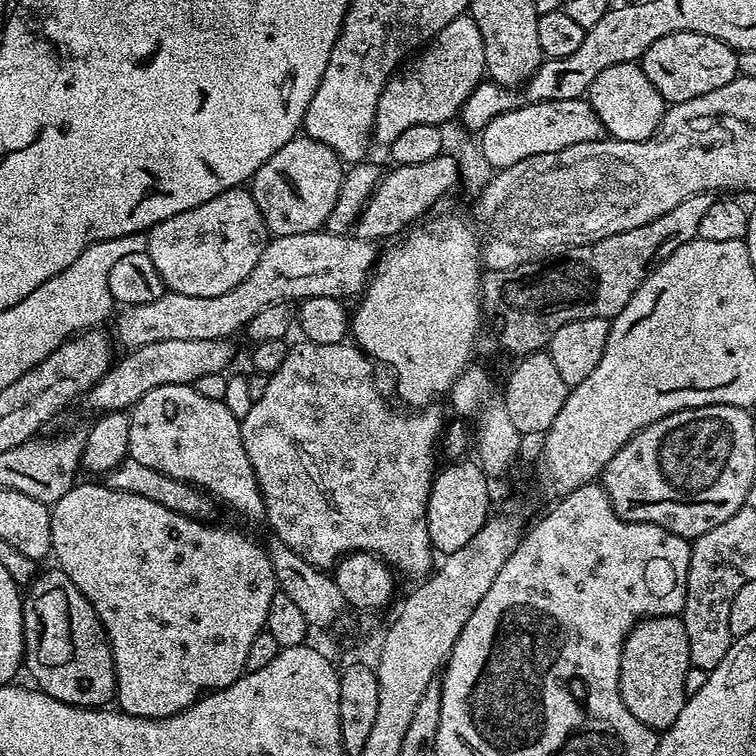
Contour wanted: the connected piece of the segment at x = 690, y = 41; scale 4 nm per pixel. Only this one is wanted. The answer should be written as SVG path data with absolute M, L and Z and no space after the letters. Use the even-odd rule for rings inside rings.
M675 32L658 38L658 42L644 51L642 67L646 78L654 82L654 90L669 105L674 105L710 94L710 90L718 90L718 86L726 86L726 82L736 79L740 57L735 48L718 38L710 38L710 34Z

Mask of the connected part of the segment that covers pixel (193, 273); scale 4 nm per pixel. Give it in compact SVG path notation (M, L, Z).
M244 186L226 190L210 198L210 202L202 202L202 206L194 206L194 210L182 210L182 214L174 214L149 228L146 235L148 257L150 262L154 262L154 270L158 270L165 289L178 294L190 294L194 298L214 298L214 294L226 294L226 290L234 290L234 286L238 286L238 282L242 282L242 278L254 270L270 239L269 230L251 191Z

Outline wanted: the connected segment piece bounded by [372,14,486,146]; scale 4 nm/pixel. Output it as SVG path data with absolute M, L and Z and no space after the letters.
M470 14L448 22L412 59L410 64L405 63L400 71L388 77L378 98L372 136L381 146L392 144L409 126L447 125L448 104L459 110L486 74L481 30Z

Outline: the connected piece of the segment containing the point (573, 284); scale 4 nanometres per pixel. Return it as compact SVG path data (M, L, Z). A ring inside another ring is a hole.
M699 192L686 202L678 202L674 210L654 218L654 222L646 222L646 226L634 226L634 230L622 230L622 234L610 234L593 244L574 244L557 251L553 260L548 258L532 258L527 262L517 262L510 268L498 268L489 271L480 282L480 299L486 305L486 320L492 323L496 331L496 344L512 358L529 356L532 352L547 349L550 338L566 322L578 322L582 318L602 318L611 321L634 298L638 286L642 286L654 265L662 263L678 246L697 239L698 222L702 222L702 214L710 210L714 199L711 192Z

